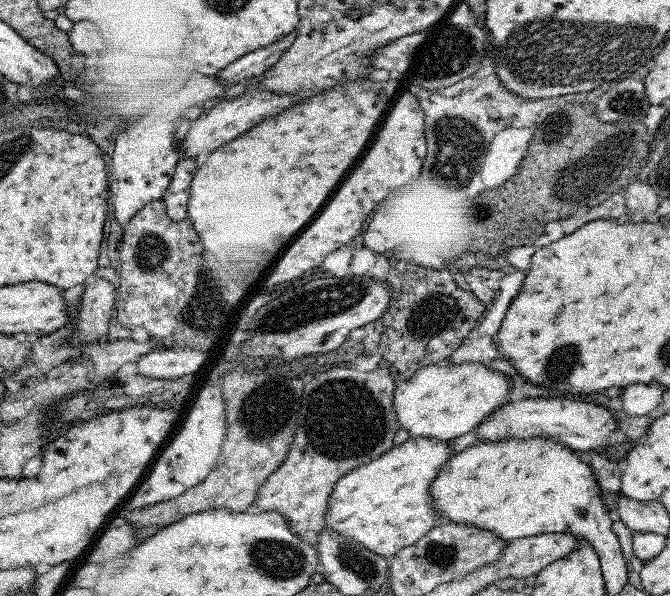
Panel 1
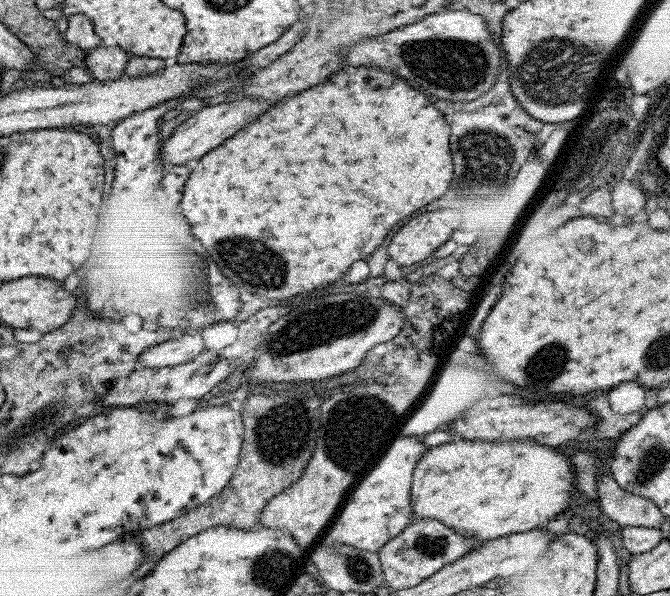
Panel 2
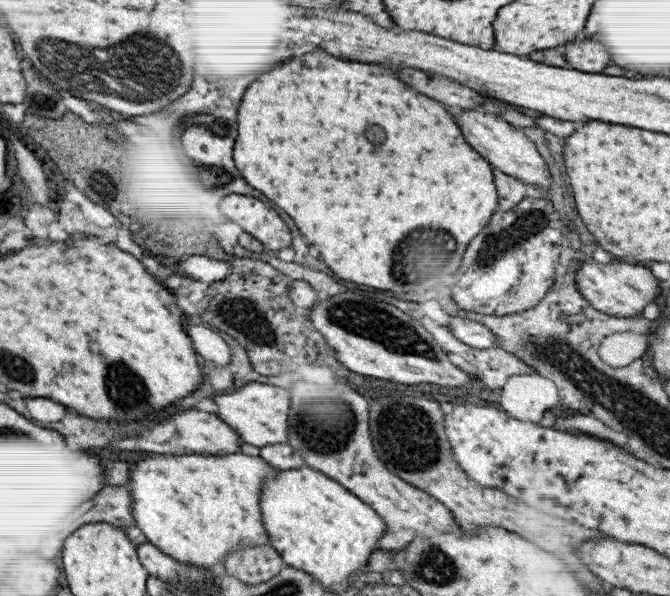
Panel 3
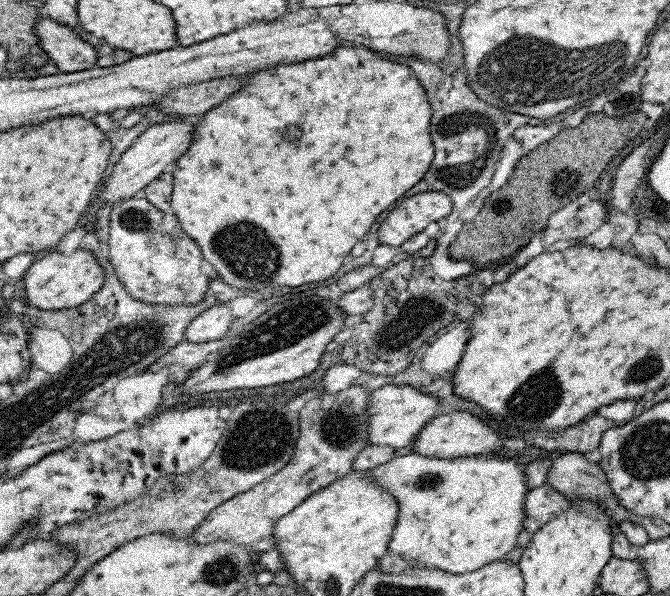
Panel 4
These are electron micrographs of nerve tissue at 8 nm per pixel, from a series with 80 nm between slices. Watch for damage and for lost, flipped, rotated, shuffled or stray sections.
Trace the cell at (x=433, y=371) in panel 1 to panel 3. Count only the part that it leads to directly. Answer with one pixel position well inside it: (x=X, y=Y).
(x=260, y=413)

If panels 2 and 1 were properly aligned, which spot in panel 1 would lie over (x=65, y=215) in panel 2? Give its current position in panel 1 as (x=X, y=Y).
(x=69, y=217)

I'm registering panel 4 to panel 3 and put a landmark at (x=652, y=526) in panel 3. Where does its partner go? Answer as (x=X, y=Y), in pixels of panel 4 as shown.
(x=17, y=526)

